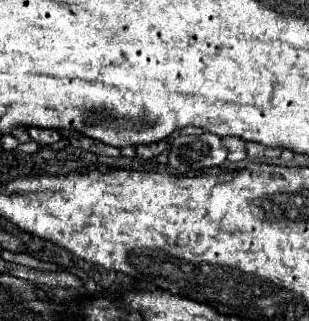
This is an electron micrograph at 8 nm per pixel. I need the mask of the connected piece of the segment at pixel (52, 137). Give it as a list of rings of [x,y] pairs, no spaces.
[[[29,127],[29,137],[39,143],[39,145],[51,145],[51,143],[57,143],[61,137],[57,131],[47,131],[47,129],[35,129],[35,127]]]

